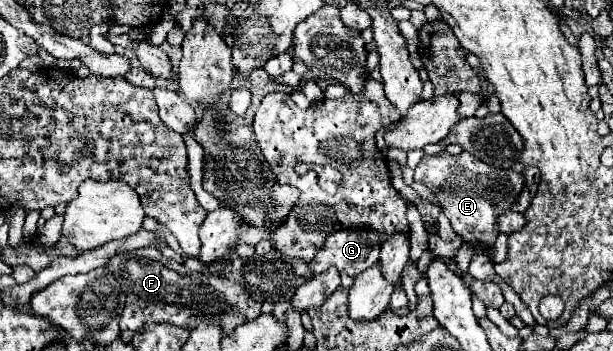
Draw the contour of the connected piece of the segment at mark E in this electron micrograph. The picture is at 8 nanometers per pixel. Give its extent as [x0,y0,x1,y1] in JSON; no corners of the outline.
[414,152,524,244]

